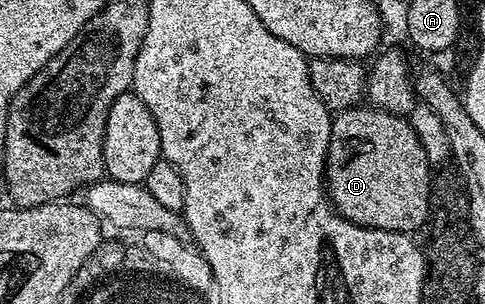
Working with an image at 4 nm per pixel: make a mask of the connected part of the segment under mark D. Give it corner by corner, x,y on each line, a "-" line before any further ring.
357,106
347,108
344,112
337,112
332,118
332,141
328,147
328,162
324,166
324,183
328,193
329,200
332,201
333,208
340,215
347,218
350,222
360,224
363,228
374,228
380,225
383,228
413,228
416,224
420,224
420,220
424,219
425,211
425,192
430,185
427,181
427,171
431,168
428,162
426,150
423,149
422,142
419,141
418,134
412,129
412,125
405,119
403,115
395,112
384,112
380,108
371,106

